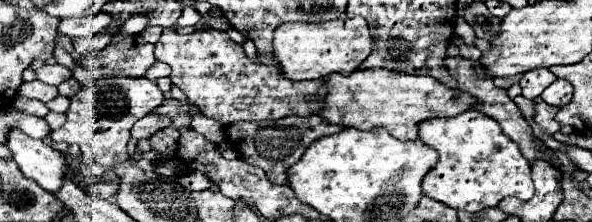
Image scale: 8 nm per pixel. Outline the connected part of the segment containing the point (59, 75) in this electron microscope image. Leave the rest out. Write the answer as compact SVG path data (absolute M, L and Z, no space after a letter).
M54 64L54 66L42 66L40 70L36 70L36 76L40 82L44 84L54 84L54 86L60 86L62 82L70 80L72 78L72 72L60 64Z

